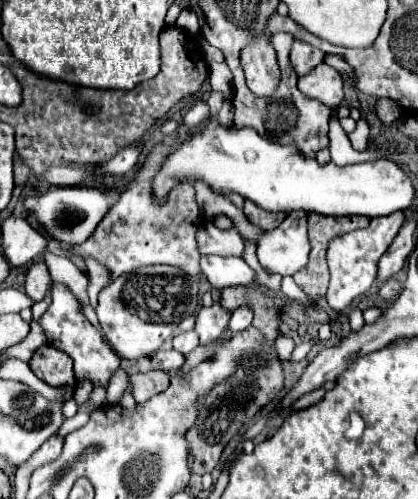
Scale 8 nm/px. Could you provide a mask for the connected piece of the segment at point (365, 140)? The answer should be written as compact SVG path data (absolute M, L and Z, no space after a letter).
M364 117L358 119L358 127L354 133L348 135L352 147L356 151L366 151L368 149L368 143L370 143L370 129L368 129L368 121Z

